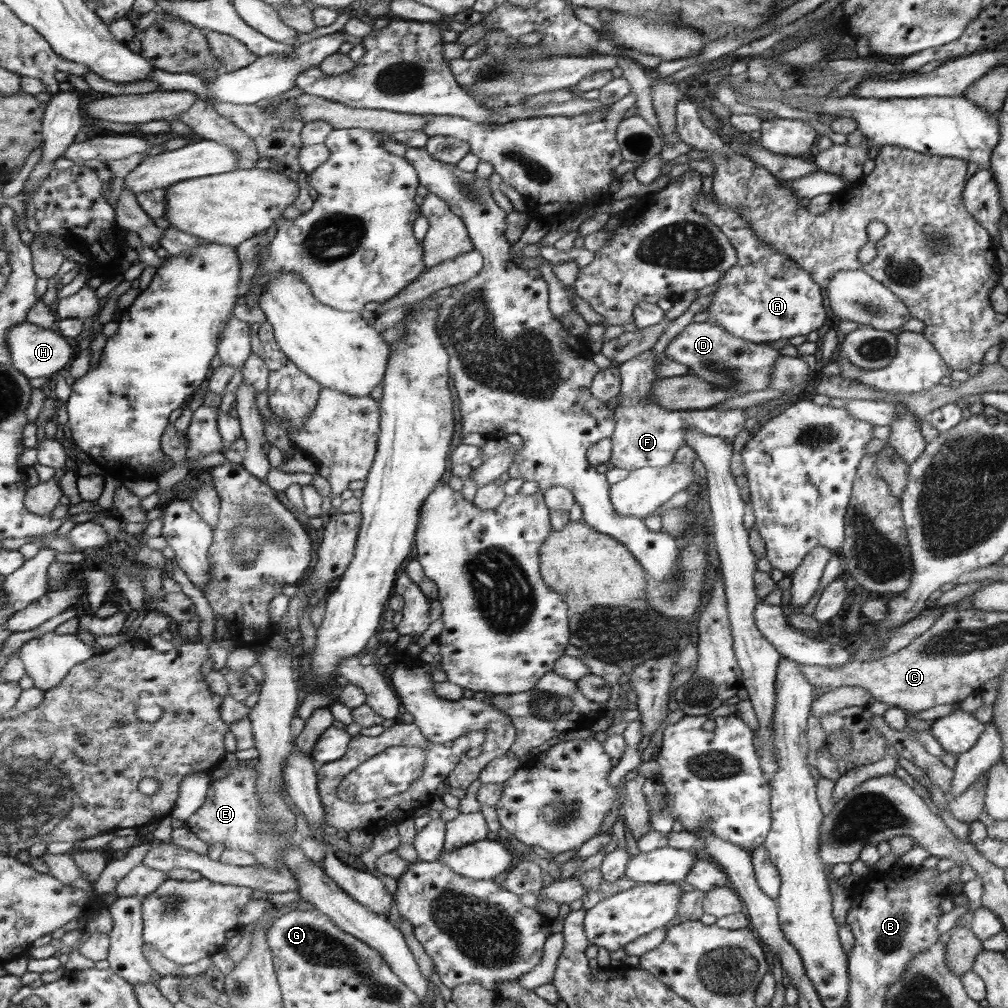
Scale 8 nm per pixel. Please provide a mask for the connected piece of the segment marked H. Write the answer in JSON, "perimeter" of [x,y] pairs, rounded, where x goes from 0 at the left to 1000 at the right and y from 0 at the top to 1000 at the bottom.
{"perimeter":[[[27,317],[9,329],[8,337],[16,365],[29,376],[42,375],[42,373],[50,375],[50,371],[57,371],[58,367],[65,365],[73,351],[73,345],[63,331],[56,331],[56,327],[53,326],[42,327],[39,322]]]}

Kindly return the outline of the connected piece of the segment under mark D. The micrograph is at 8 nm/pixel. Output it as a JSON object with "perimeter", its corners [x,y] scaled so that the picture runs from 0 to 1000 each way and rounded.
{"perimeter":[[[687,318],[661,343],[660,353],[682,363],[687,372],[704,378],[712,385],[721,385],[727,394],[763,385],[767,363],[776,349],[762,340],[747,340],[728,333],[713,319]]]}

